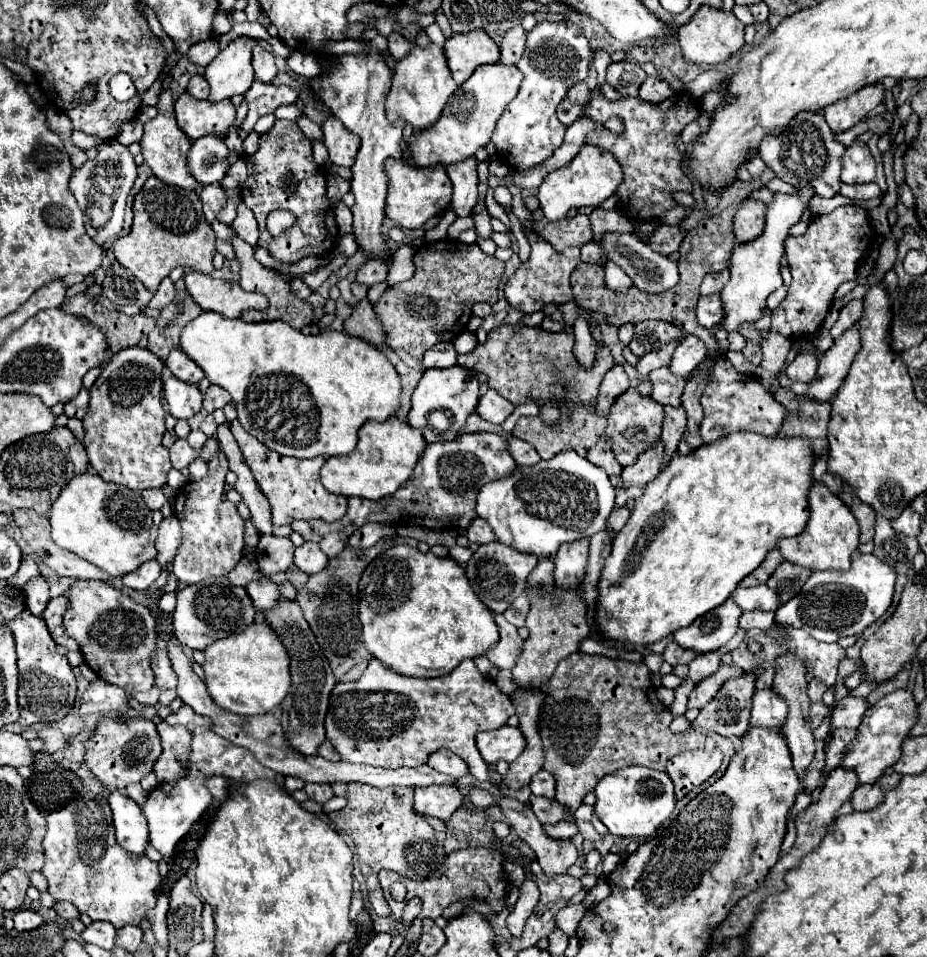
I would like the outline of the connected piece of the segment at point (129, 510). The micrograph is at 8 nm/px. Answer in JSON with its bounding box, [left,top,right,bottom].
[49,473,157,577]

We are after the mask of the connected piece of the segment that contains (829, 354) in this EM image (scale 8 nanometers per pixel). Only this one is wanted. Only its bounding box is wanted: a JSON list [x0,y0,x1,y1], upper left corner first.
[807,323,861,401]

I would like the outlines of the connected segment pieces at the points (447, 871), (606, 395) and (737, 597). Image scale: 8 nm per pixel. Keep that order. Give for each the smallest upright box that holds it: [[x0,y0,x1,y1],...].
[[379,849,509,923],[597,363,629,415],[731,585,777,611]]

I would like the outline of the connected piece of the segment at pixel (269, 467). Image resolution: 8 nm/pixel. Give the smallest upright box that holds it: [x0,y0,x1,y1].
[231,419,347,525]

